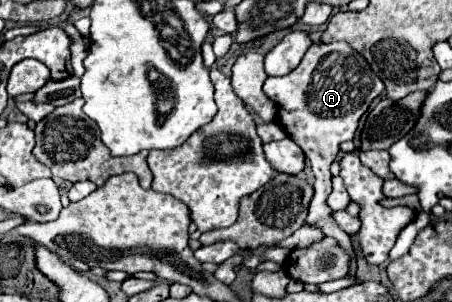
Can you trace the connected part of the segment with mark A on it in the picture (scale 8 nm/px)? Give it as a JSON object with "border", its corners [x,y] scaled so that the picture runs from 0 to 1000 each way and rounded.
{"border":[[[770,139],[690,146],[664,219],[633,252],[597,252],[584,272],[584,305],[615,351],[615,404],[628,417],[633,444],[673,497],[677,523],[690,536],[695,570],[695,656],[686,669],[681,722],[699,742],[717,781],[735,781],[748,808],[783,848],[774,781],[735,728],[735,689],[721,682],[726,636],[735,636],[735,570],[730,550],[752,510],[752,477],[783,464],[792,404],[814,364],[823,331],[850,305],[850,272],[823,238],[819,212],[796,185]]]}

